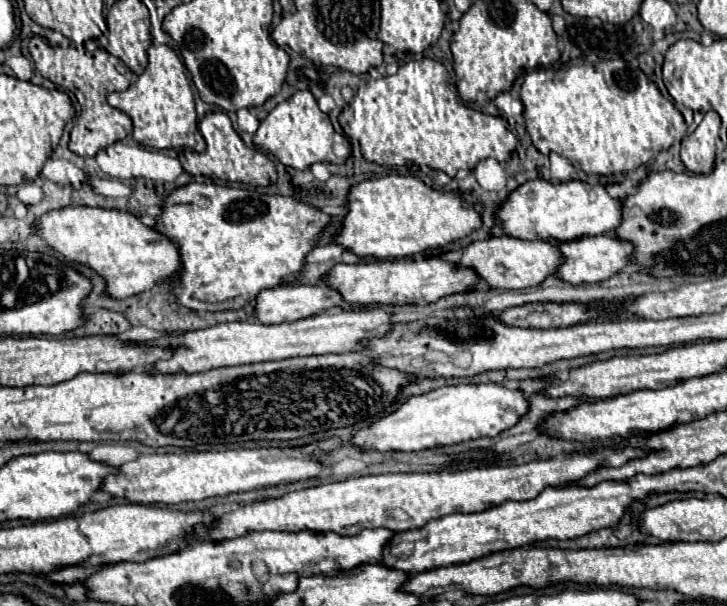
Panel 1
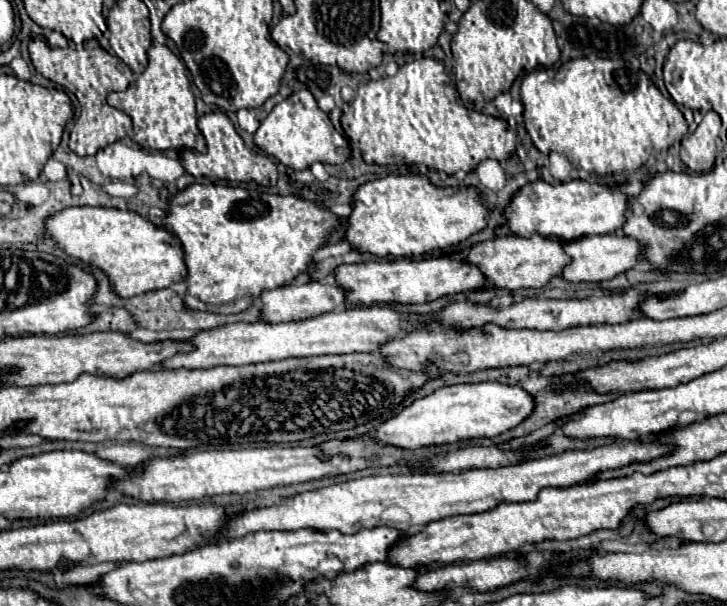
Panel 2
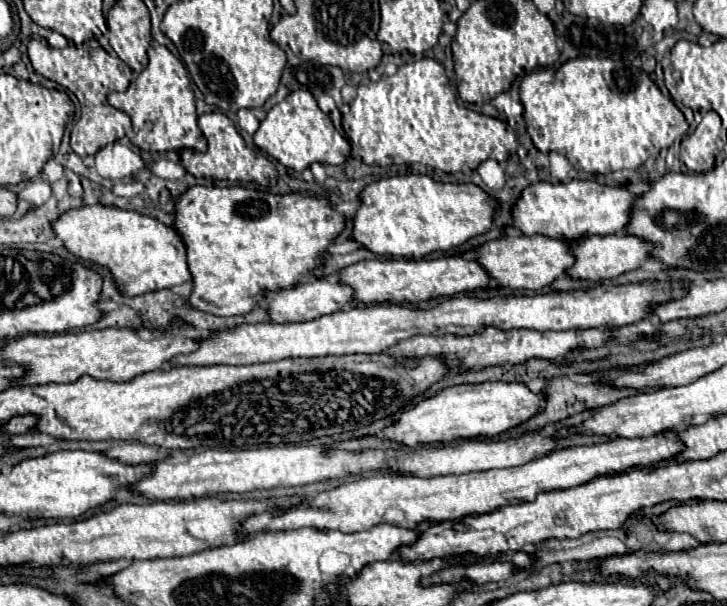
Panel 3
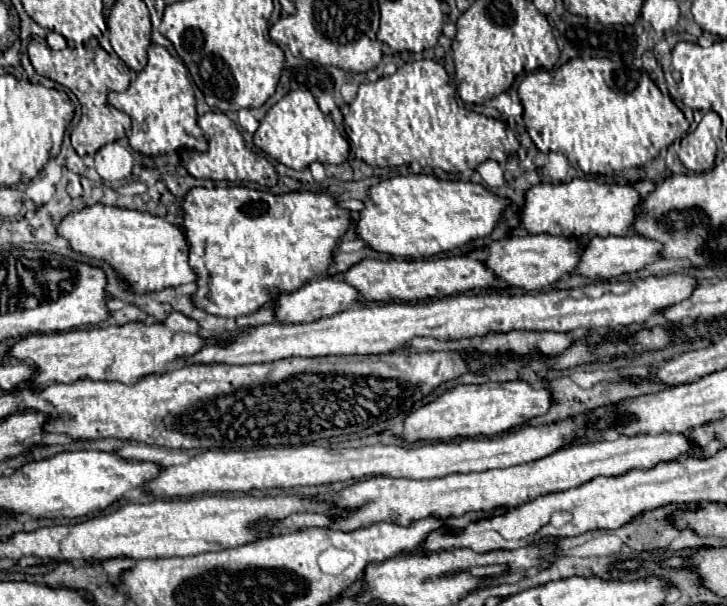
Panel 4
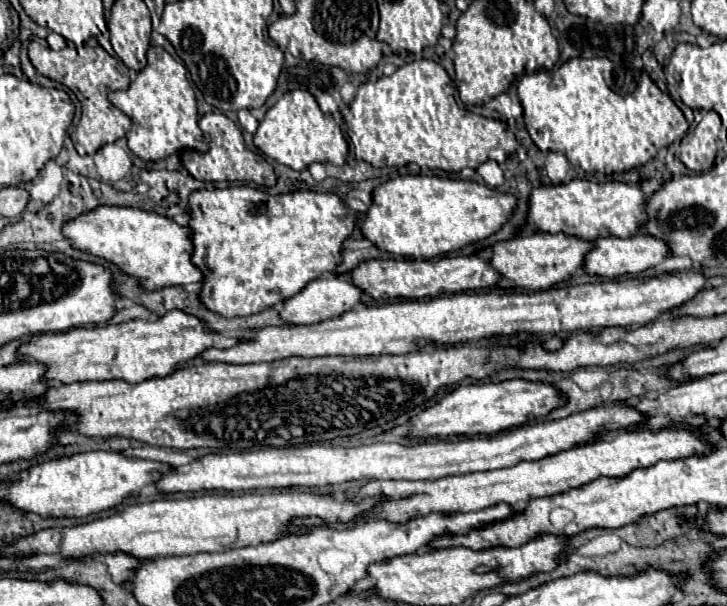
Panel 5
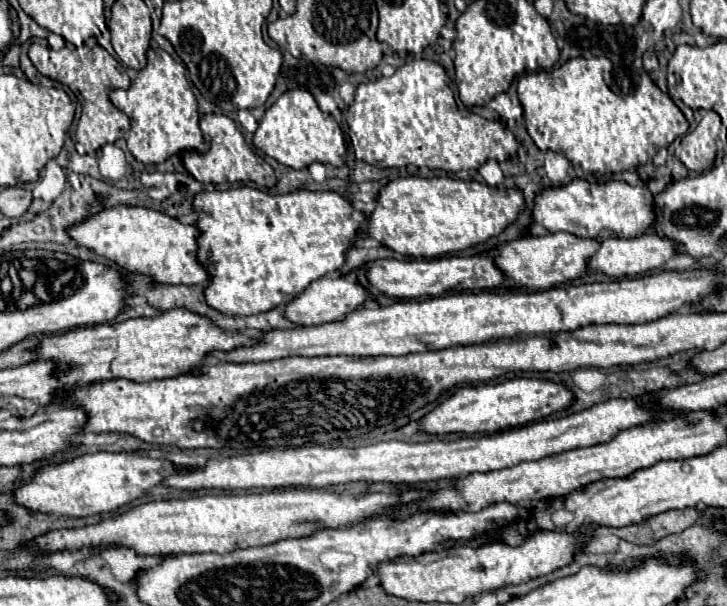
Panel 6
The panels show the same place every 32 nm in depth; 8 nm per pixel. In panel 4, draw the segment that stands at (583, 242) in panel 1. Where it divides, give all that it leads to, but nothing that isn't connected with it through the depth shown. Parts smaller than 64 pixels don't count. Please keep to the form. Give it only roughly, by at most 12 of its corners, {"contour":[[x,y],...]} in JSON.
{"contour":[[638,234],[594,236],[576,272],[612,280],[660,258],[660,242]]}

